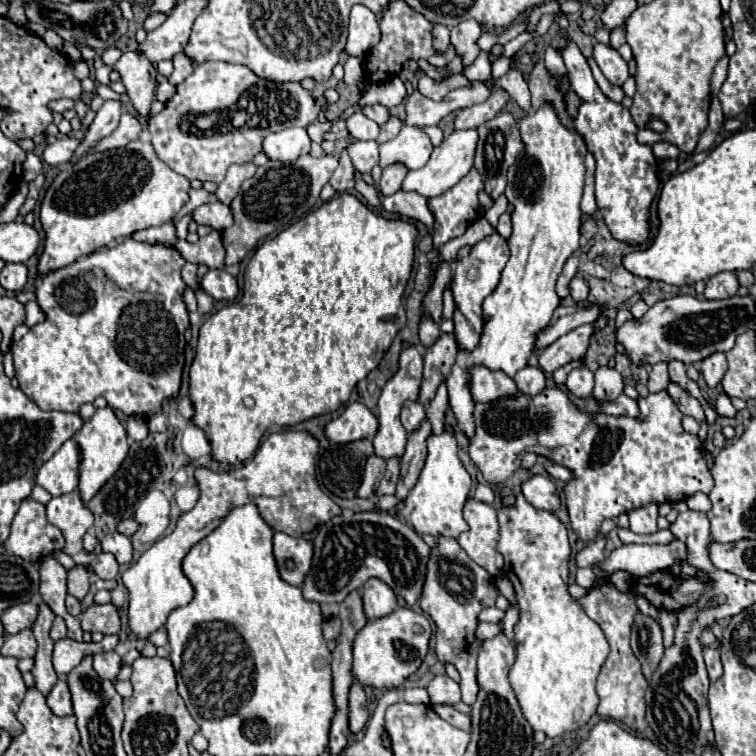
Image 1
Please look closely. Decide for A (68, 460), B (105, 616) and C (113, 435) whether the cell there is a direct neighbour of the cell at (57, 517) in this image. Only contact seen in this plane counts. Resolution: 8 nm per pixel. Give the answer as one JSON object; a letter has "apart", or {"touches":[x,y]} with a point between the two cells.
{"A":{"touches":[64,493]},"B":"apart","C":{"touches":[80,497]}}

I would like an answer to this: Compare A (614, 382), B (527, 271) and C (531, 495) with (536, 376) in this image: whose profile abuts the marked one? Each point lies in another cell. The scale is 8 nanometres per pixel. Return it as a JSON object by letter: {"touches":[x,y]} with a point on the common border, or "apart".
{"A":"apart","B":{"touches":[520,369]},"C":"apart"}

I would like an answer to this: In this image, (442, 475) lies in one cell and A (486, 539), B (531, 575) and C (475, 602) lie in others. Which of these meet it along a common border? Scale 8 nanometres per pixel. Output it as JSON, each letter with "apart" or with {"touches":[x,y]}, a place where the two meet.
{"A":{"touches":[464,519]},"B":"apart","C":{"touches":[447,537]}}

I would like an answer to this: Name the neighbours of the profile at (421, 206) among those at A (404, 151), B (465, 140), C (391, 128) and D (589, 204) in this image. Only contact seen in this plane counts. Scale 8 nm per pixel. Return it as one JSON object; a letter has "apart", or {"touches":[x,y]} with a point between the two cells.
{"A":"apart","B":{"touches":[414,191]},"C":"apart","D":"apart"}

